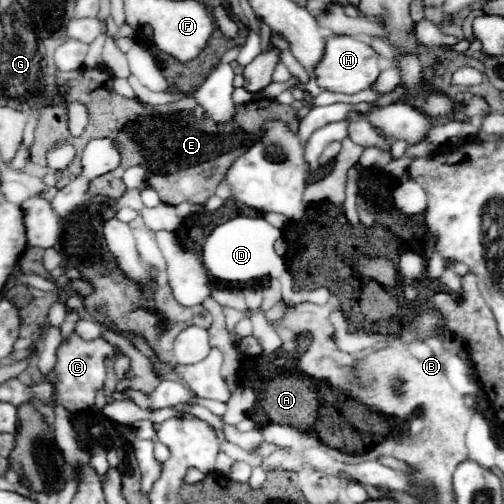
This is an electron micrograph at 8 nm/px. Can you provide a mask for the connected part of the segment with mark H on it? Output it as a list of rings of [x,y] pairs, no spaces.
[[[337,35],[327,41],[325,57],[321,59],[321,63],[315,69],[315,77],[317,77],[317,83],[321,89],[333,91],[333,93],[347,93],[347,95],[359,93],[363,89],[373,89],[379,73],[381,73],[379,53],[363,39],[355,39],[355,37],[347,37],[347,35]]]

